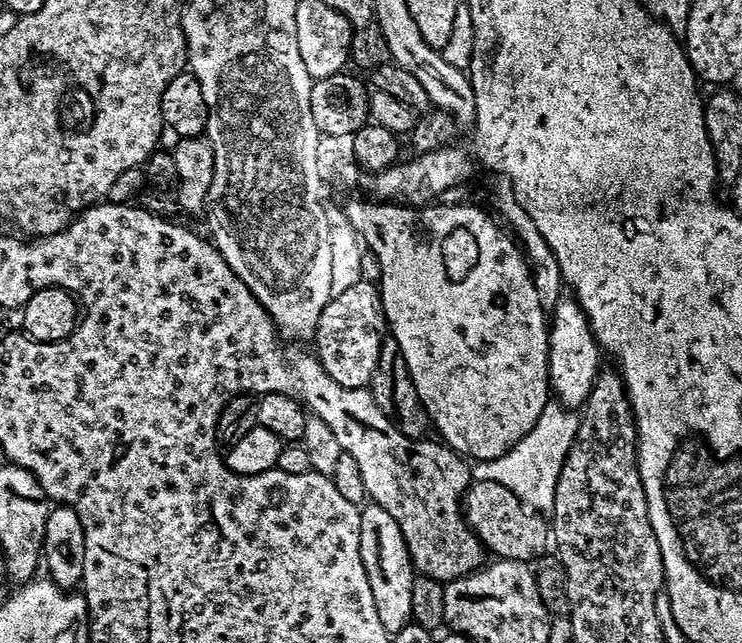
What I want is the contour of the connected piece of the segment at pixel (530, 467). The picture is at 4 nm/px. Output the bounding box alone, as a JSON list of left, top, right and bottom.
[471,402,579,514]

